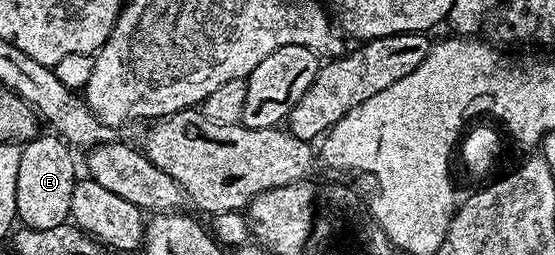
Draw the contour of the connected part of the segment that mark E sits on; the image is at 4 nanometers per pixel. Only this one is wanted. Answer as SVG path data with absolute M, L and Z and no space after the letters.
M37 134L27 141L20 149L18 162L16 214L23 227L34 230L50 230L53 226L69 223L72 215L70 198L78 179L76 160L68 141L55 134L47 135Z

